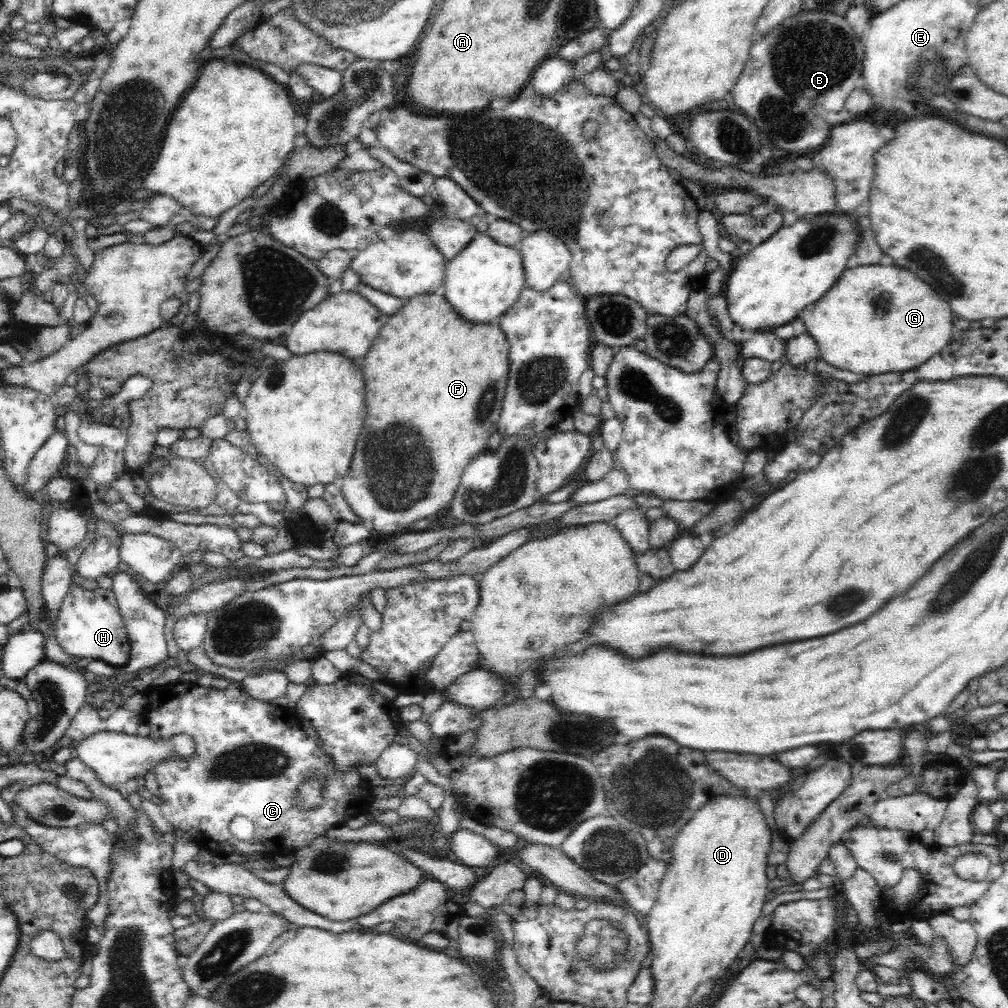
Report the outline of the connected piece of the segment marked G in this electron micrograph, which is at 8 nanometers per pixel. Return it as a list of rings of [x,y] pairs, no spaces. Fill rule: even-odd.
[[[851,263],[820,300],[802,310],[800,319],[807,335],[815,340],[821,360],[832,368],[850,370],[867,377],[917,369],[934,354],[940,354],[944,346],[950,344],[950,338],[956,330],[956,320],[952,320],[950,306],[940,300],[940,296],[936,296],[928,284],[898,266],[877,264],[862,266]]]

